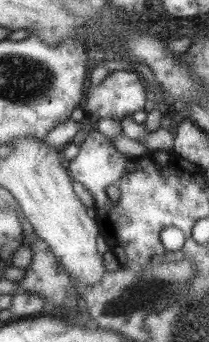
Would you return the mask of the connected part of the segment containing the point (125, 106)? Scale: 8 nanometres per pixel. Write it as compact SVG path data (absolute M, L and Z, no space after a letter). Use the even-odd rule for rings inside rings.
M115 71L101 83L91 85L81 107L89 117L122 120L144 109L147 103L145 87L137 73Z

